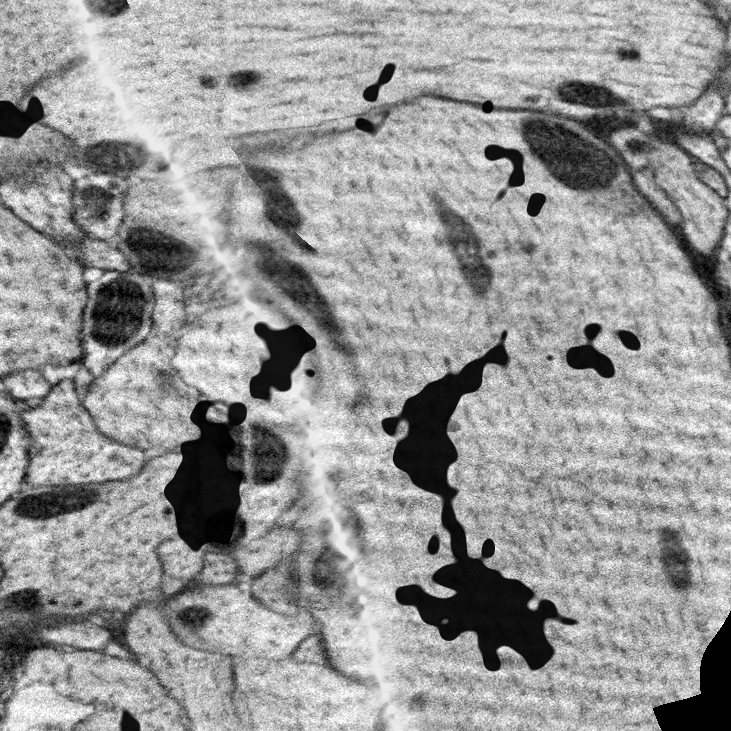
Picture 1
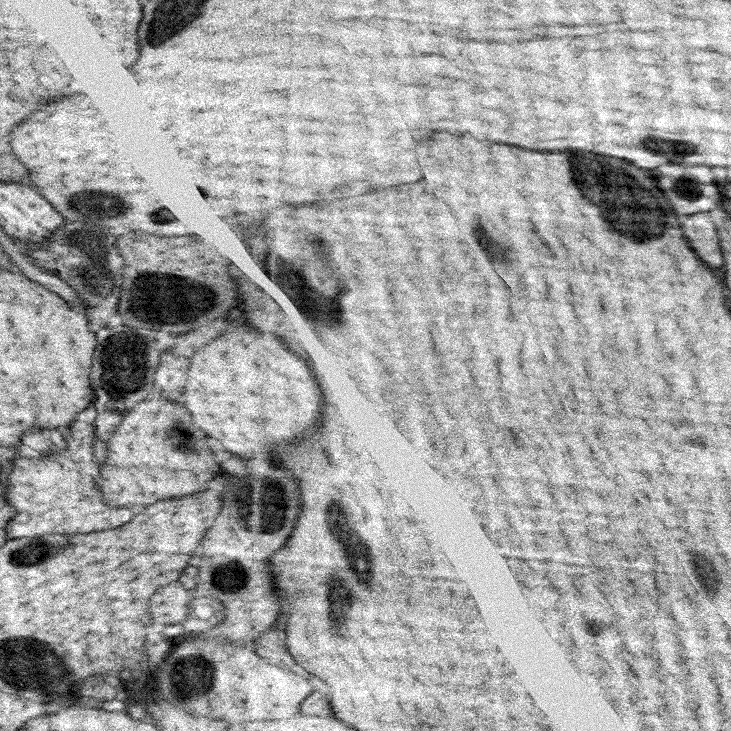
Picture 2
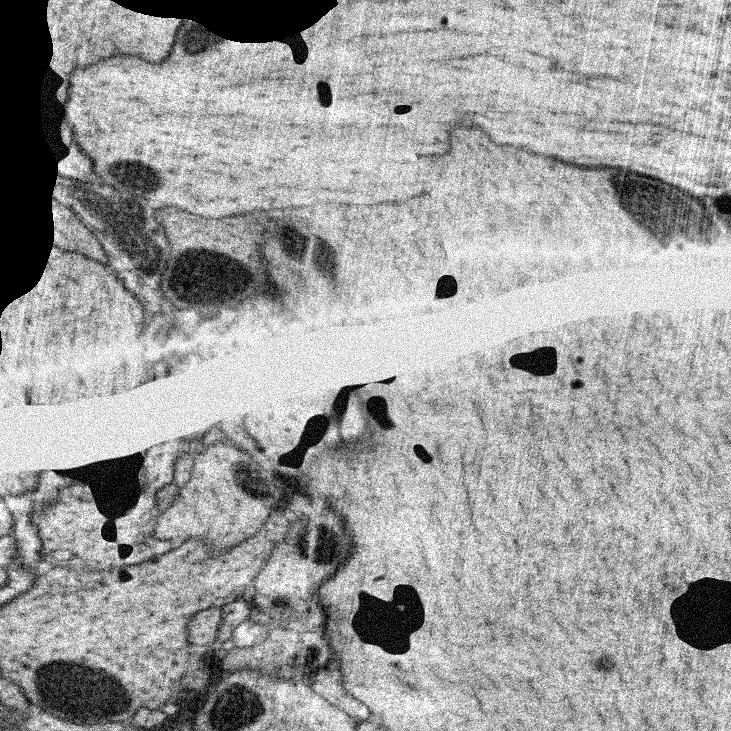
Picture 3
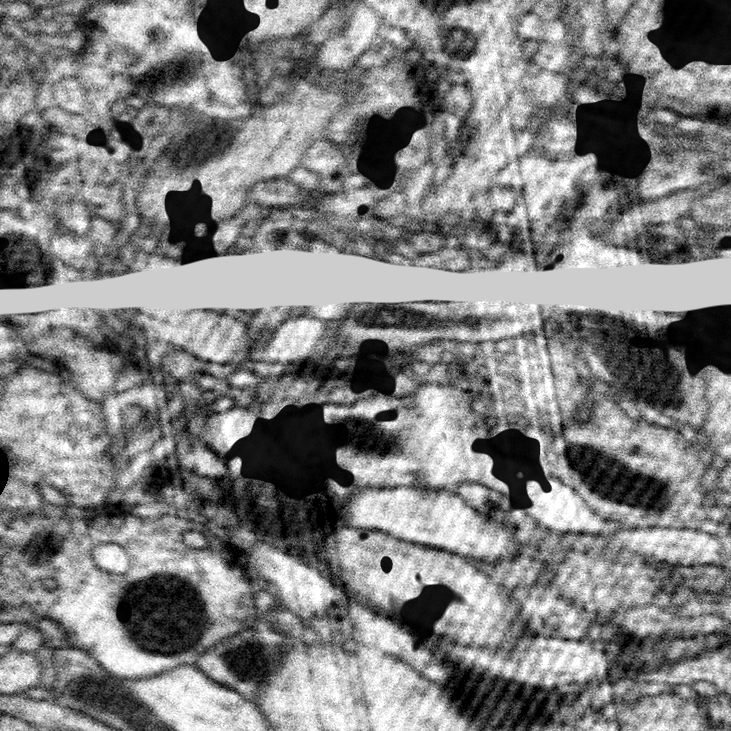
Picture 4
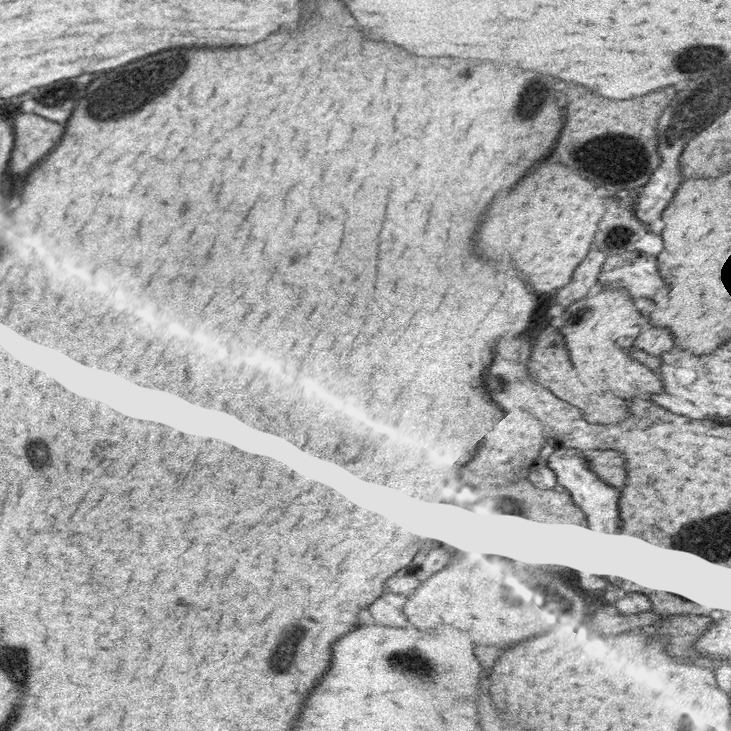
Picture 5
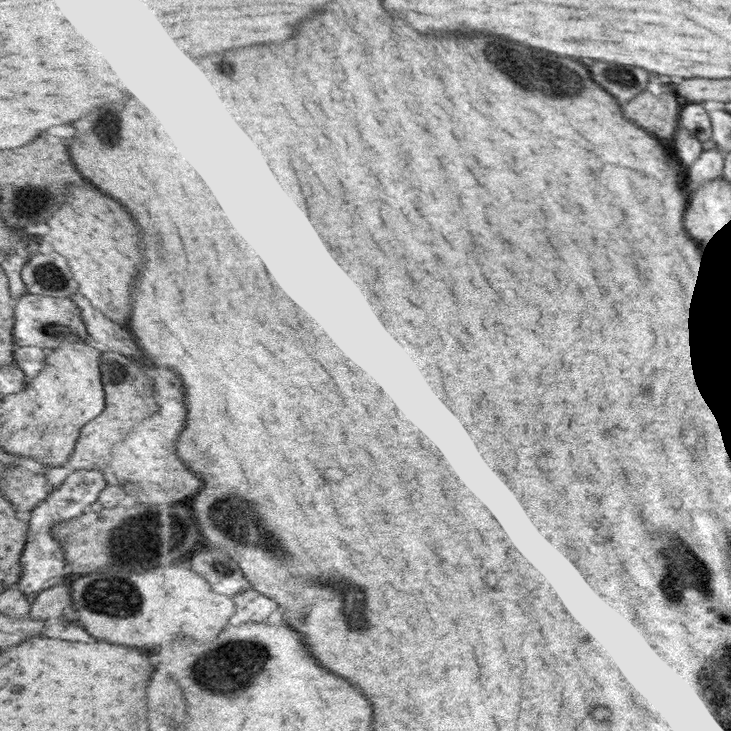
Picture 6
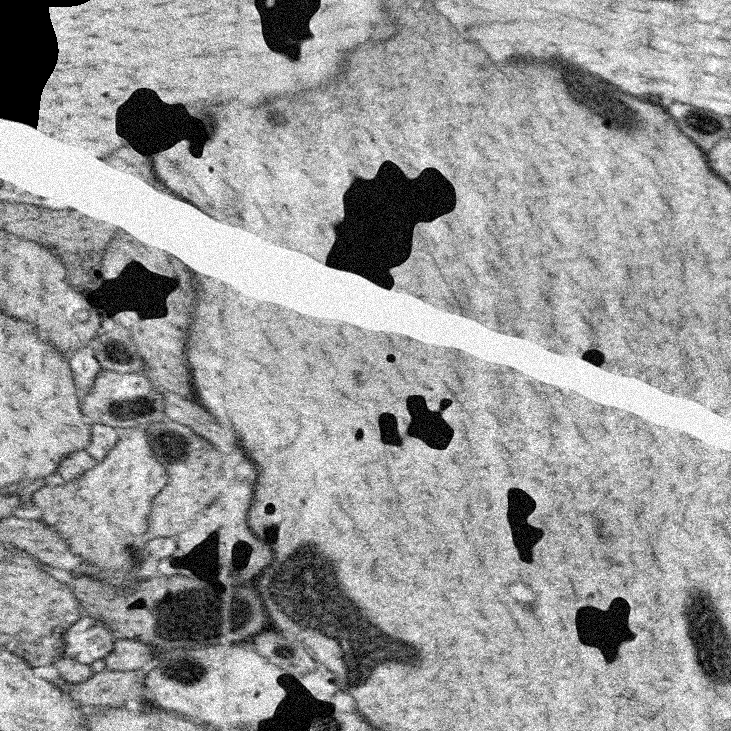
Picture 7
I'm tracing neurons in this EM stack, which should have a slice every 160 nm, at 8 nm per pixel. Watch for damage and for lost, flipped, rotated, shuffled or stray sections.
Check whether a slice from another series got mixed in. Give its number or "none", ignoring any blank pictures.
4

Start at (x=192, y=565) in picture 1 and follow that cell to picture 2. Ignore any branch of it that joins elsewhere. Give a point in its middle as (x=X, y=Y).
(x=168, y=606)

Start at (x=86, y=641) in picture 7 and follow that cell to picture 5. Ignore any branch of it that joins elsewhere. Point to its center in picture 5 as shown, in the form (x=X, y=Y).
(x=599, y=500)

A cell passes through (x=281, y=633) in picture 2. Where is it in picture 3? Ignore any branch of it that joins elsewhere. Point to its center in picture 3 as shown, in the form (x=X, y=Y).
(x=327, y=682)

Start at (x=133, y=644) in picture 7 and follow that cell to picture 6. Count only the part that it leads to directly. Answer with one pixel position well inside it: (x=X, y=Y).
(x=49, y=603)

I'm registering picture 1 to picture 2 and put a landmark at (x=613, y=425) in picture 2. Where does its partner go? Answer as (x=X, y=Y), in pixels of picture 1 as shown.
(x=582, y=375)

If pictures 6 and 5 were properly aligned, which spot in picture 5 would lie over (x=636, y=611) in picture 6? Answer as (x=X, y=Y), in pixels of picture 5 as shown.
(x=57, y=652)

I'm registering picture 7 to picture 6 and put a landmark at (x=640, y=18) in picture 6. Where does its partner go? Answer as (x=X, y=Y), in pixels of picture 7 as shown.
(x=715, y=70)

